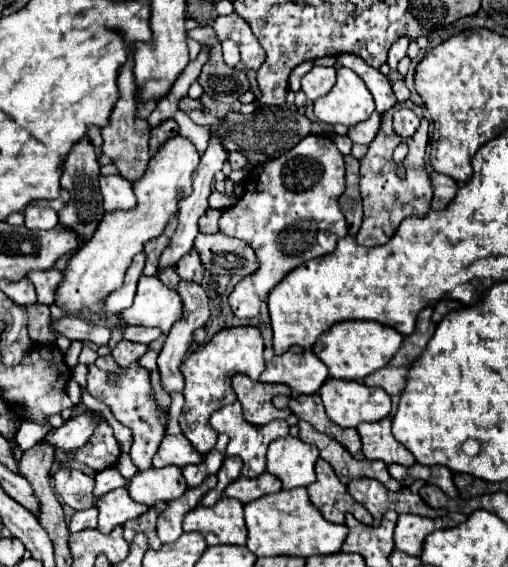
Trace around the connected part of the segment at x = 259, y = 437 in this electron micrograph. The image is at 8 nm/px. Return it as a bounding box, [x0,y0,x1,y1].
[210,401,288,477]

